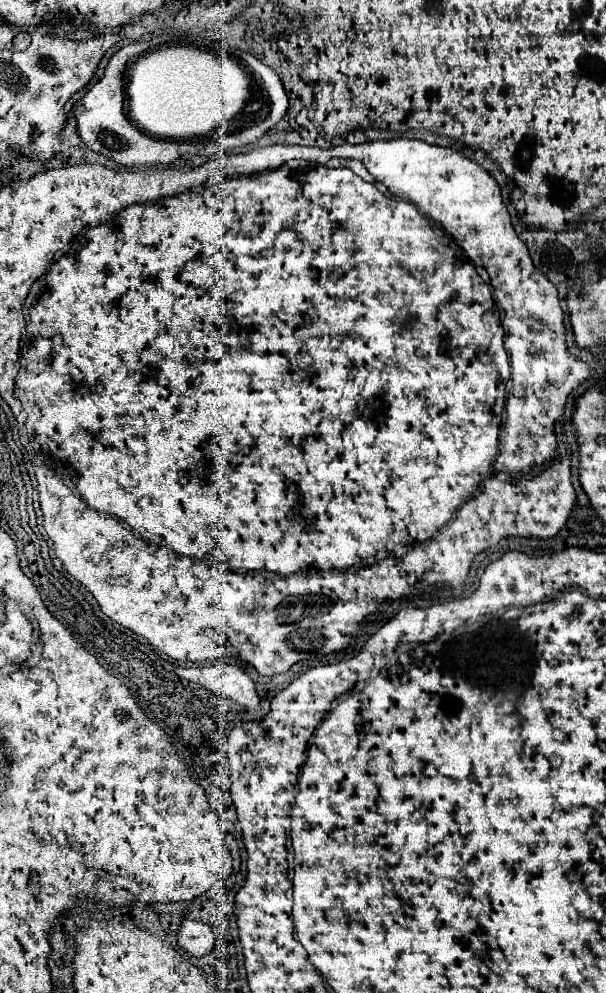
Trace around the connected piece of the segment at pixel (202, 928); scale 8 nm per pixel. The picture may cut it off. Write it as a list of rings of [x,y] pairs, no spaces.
[[[183,921],[177,933],[177,943],[183,951],[191,953],[193,957],[203,957],[213,951],[215,937],[209,925],[201,921]]]

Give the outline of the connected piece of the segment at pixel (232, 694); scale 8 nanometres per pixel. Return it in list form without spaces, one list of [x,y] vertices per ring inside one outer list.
[[[213,663],[207,667],[185,667],[185,679],[205,685],[205,689],[209,689],[209,693],[217,693],[217,697],[239,701],[245,709],[261,709],[261,698],[255,691],[253,681],[239,665]]]

